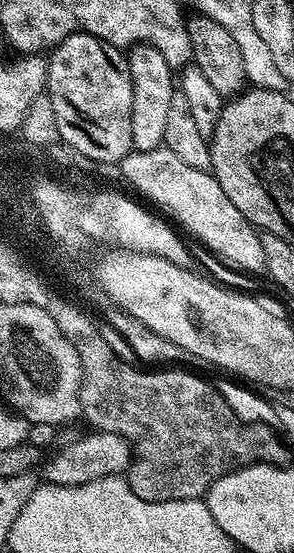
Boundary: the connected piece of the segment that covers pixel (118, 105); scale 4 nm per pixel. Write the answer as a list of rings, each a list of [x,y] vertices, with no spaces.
[[[78,33],[69,35],[53,48],[47,59],[49,78],[47,94],[51,109],[55,109],[55,121],[61,134],[60,142],[66,148],[85,153],[97,162],[120,164],[133,150],[131,141],[131,73],[128,58],[122,48],[112,47],[99,37]]]

